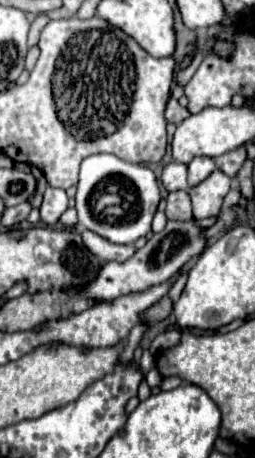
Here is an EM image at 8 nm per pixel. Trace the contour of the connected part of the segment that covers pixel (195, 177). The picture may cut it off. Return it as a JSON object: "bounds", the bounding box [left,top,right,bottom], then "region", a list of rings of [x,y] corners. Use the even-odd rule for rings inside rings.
{"bounds":[188,156,216,186],"region":[[[196,156],[190,164],[188,164],[188,186],[196,186],[202,180],[206,180],[212,172],[216,170],[216,164],[212,158],[204,158],[204,156]]]}

